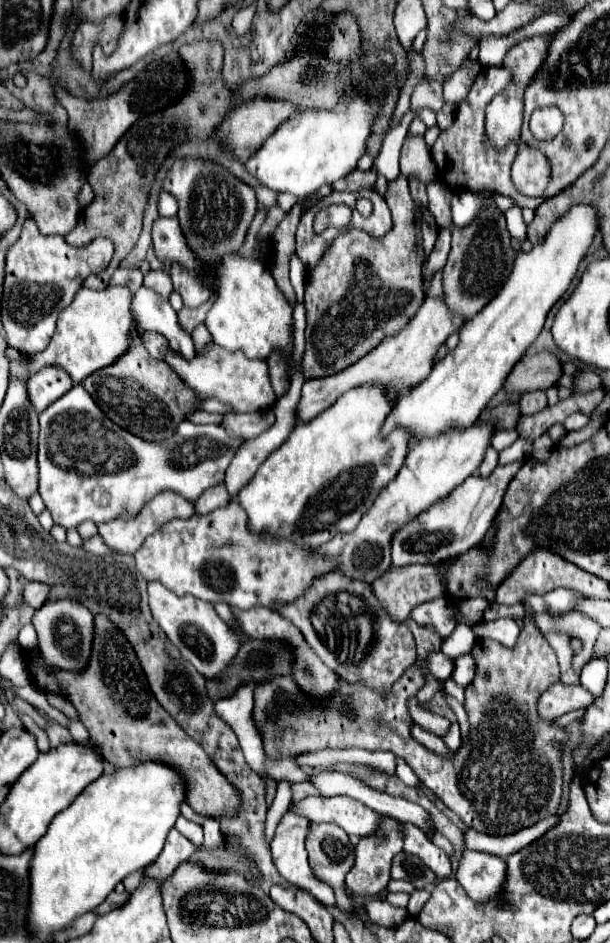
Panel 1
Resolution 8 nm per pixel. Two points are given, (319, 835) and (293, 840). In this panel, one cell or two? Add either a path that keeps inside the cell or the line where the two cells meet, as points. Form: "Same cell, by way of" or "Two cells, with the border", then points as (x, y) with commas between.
Two cells, with the border (311, 822), (311, 829), (305, 844), (309, 855), (309, 864), (315, 878), (327, 883), (332, 887), (334, 893)

